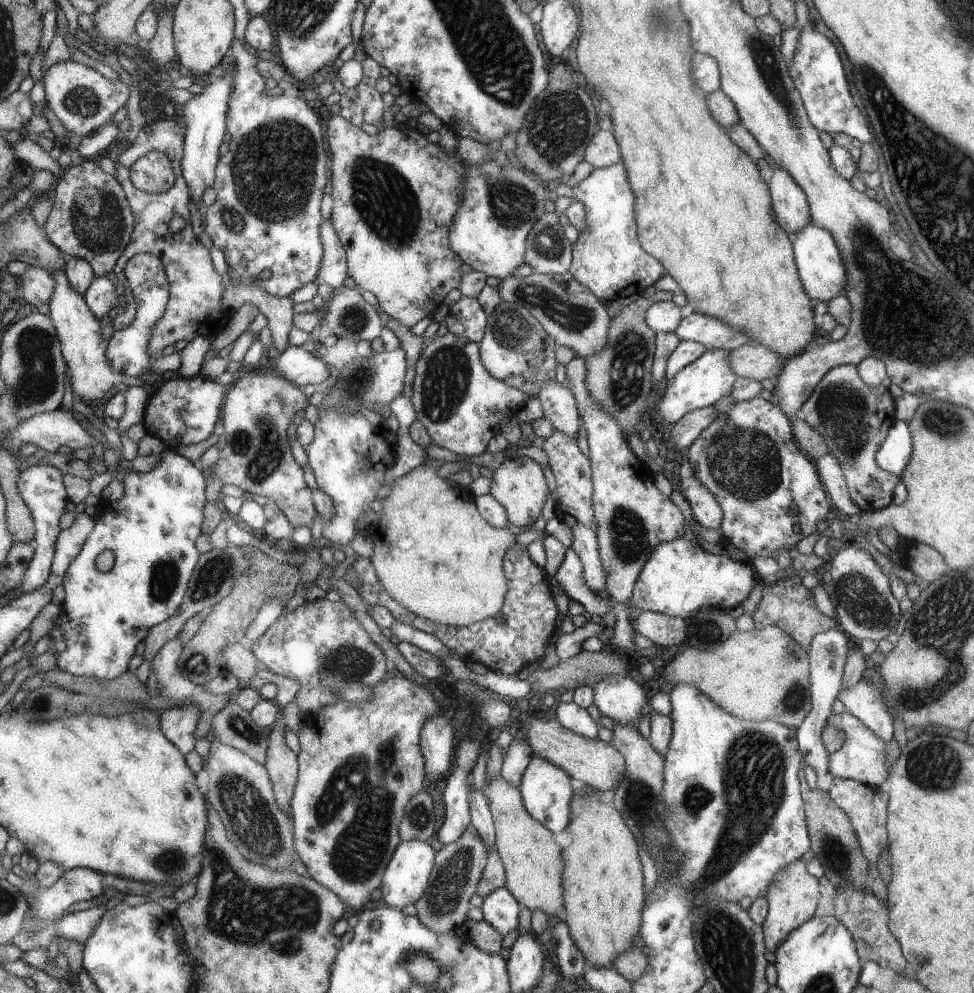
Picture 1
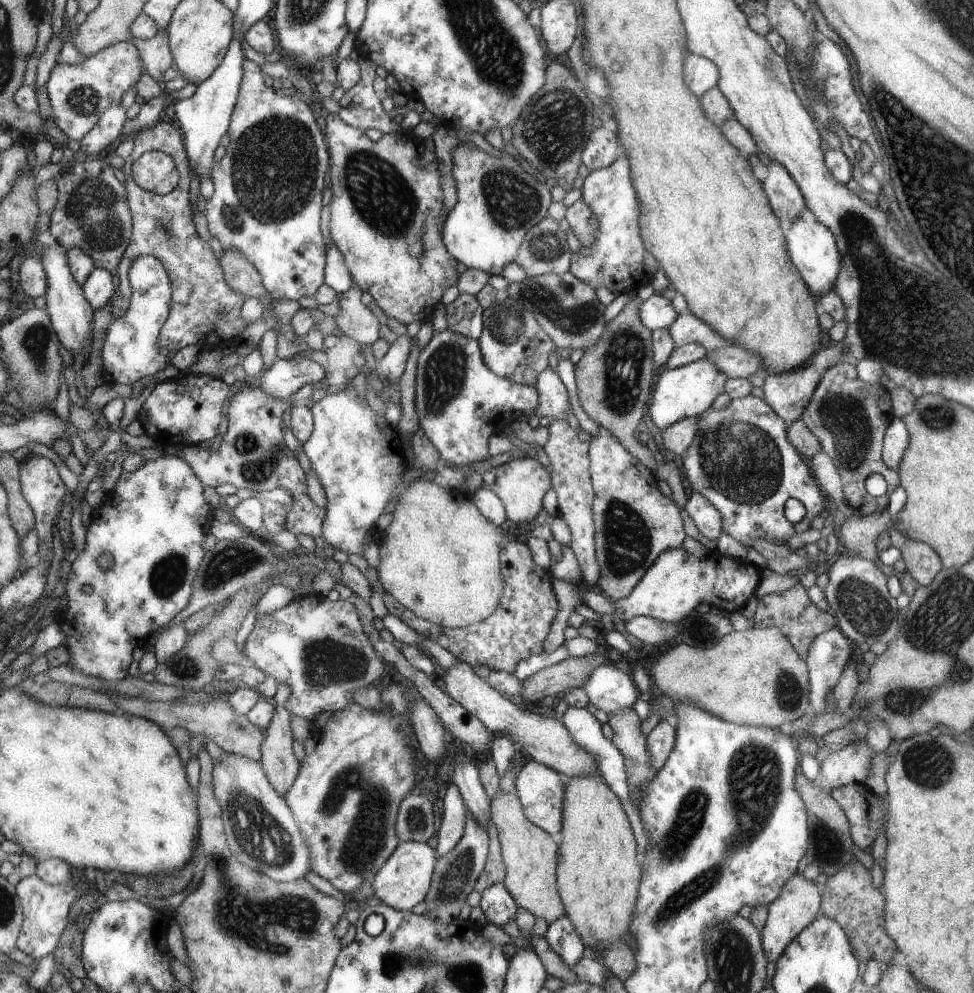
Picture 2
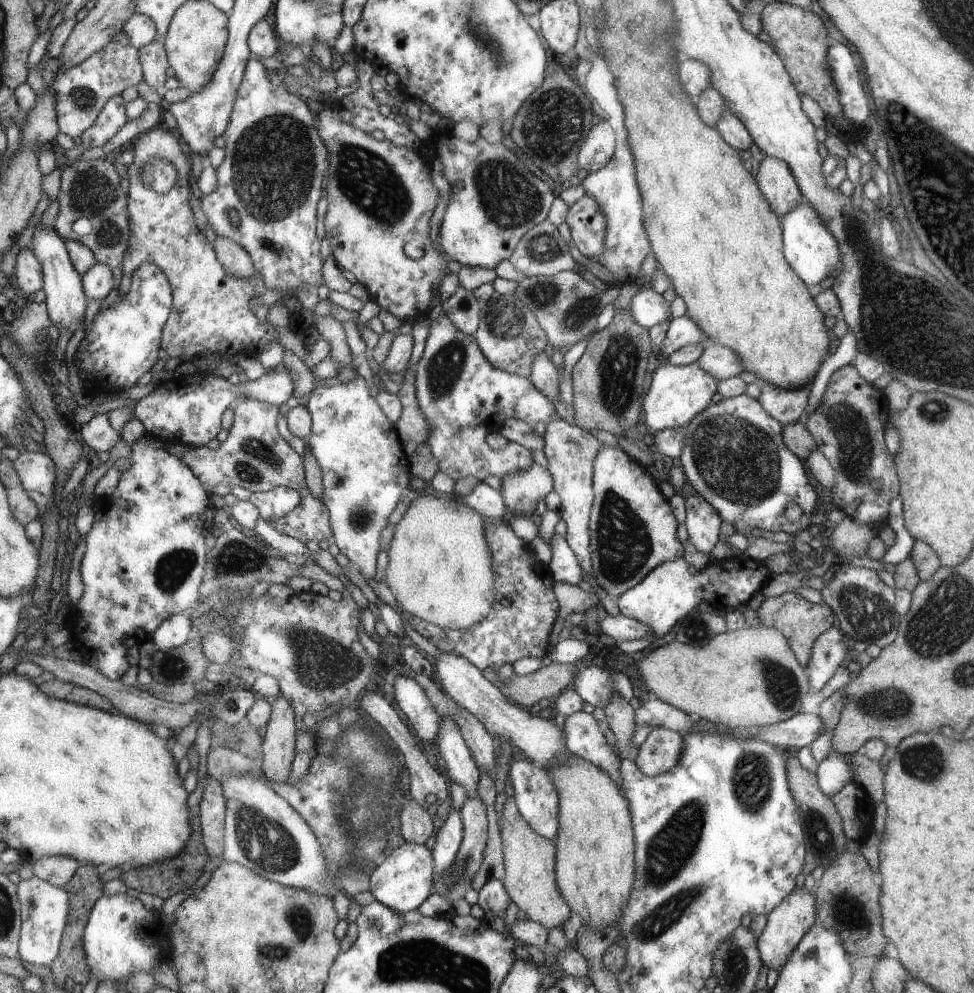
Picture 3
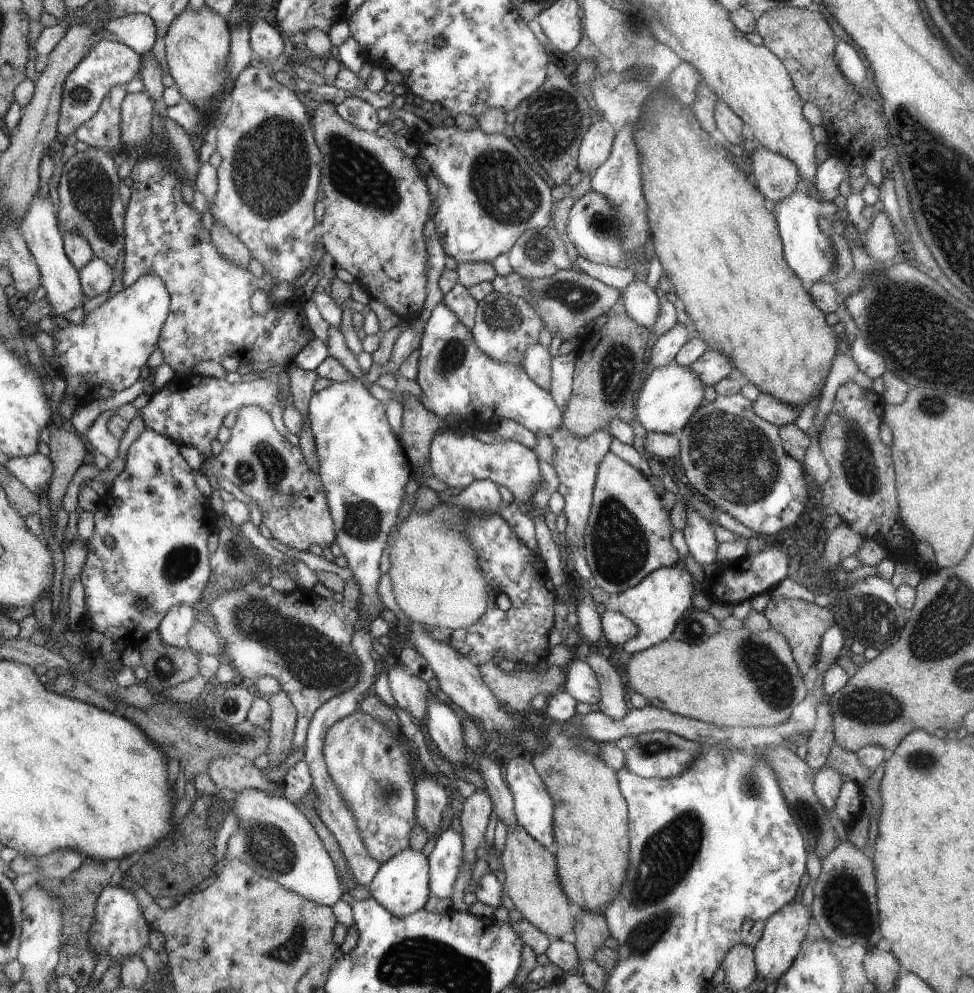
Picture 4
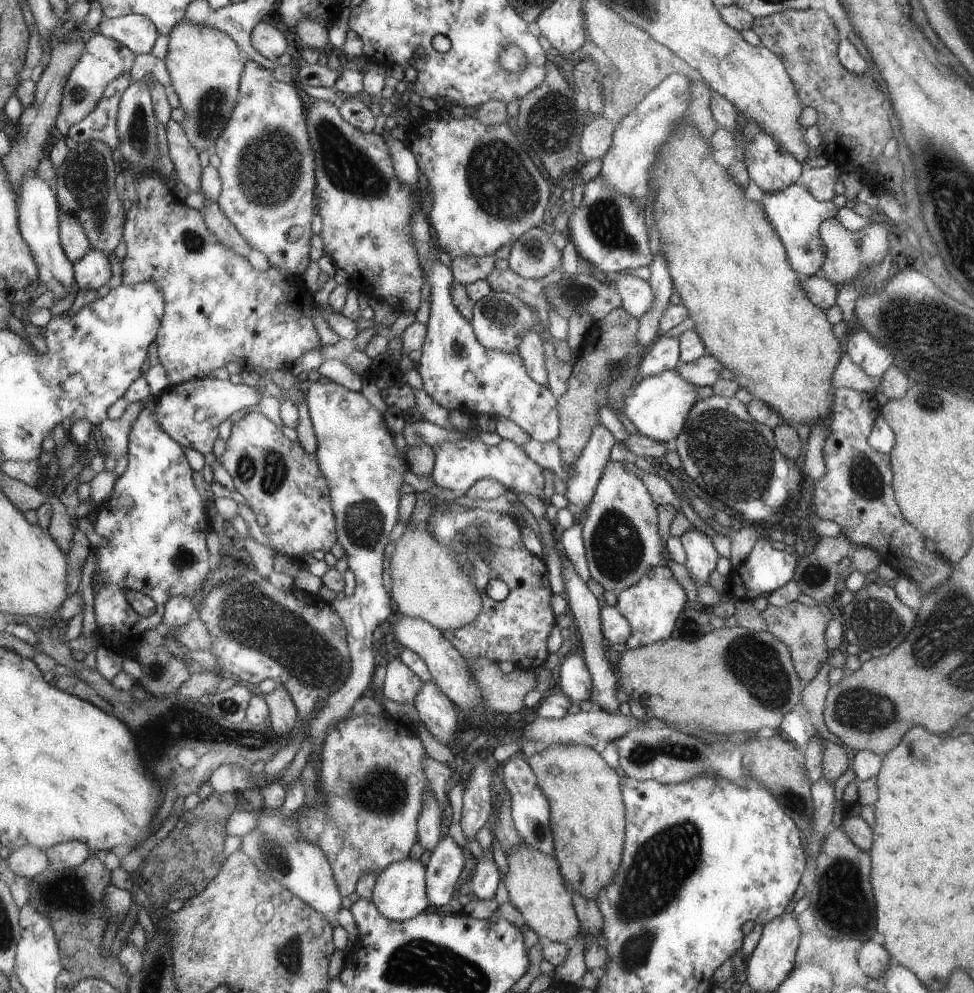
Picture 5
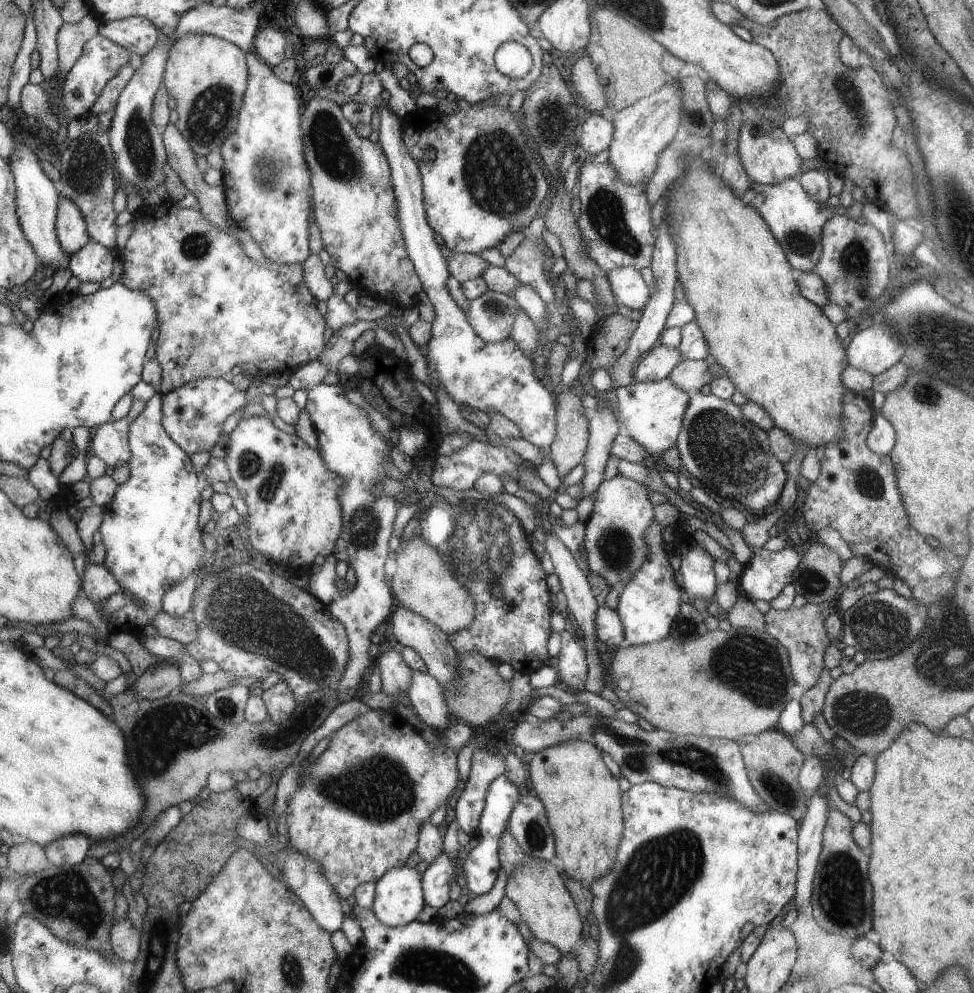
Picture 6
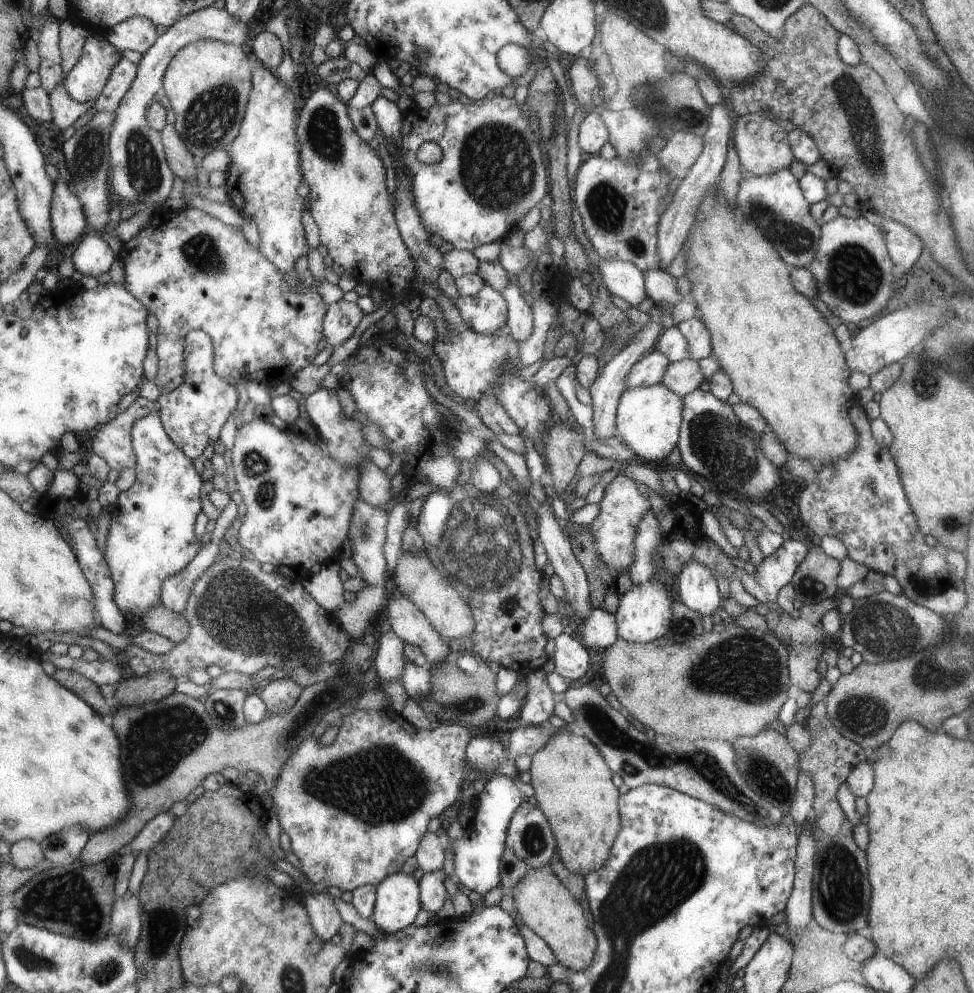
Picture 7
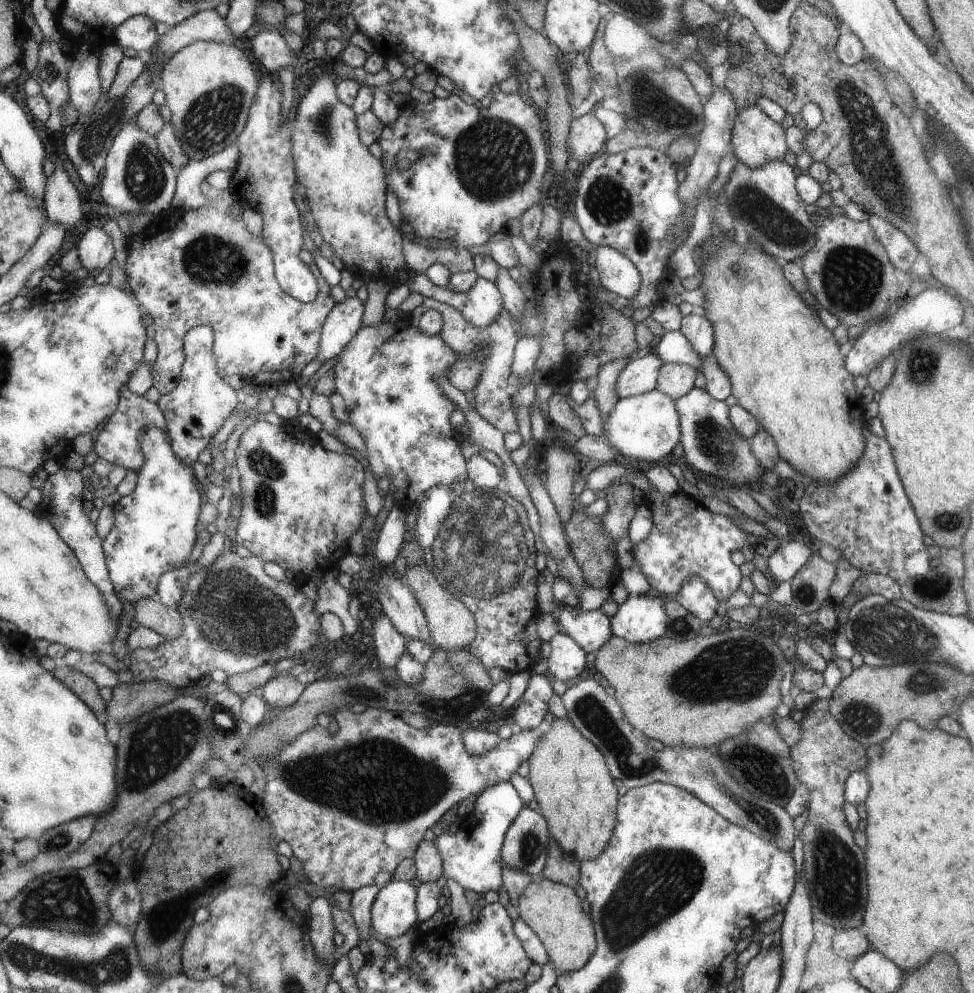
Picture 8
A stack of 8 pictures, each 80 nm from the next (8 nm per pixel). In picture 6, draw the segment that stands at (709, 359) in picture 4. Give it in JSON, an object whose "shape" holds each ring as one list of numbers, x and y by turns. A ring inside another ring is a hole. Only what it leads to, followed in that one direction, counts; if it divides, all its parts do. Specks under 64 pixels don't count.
{"shape":[[683,359,668,372,667,378,676,387,692,394,711,380,705,359]]}

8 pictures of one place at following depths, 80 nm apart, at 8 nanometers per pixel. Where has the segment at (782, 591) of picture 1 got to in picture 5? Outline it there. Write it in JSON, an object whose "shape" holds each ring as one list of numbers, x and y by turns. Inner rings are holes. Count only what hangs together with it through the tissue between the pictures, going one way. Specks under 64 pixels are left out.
{"shape":[[795,600,782,607,768,604,761,612,761,616,766,622,767,631,778,637,783,644,788,644,799,680,807,684,827,658,828,648,824,641,824,630,831,620,829,608,825,607,824,603,810,607]]}

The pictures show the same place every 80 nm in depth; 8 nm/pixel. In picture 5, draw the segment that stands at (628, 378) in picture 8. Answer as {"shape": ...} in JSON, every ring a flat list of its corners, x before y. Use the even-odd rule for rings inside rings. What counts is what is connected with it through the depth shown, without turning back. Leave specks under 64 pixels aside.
{"shape":[[661,333,649,348,649,352,642,356,638,366,637,380,677,368,679,341,677,335,668,337]]}

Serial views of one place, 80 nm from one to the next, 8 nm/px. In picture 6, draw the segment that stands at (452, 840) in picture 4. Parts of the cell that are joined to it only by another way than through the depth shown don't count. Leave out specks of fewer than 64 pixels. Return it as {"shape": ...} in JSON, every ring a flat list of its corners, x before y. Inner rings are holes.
{"shape":[[442,850,425,868,422,878,423,896,429,906,438,909,449,900,447,891,451,881,456,878,456,863,459,863,456,857,452,858]]}

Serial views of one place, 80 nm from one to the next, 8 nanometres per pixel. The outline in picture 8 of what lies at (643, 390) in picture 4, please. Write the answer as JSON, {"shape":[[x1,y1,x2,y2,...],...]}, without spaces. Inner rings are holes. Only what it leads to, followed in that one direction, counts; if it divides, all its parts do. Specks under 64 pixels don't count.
{"shape":[[653,387,647,392,620,398,610,410,601,435,620,452,621,461,636,458,653,464,665,458,681,438,678,418,674,399]]}

